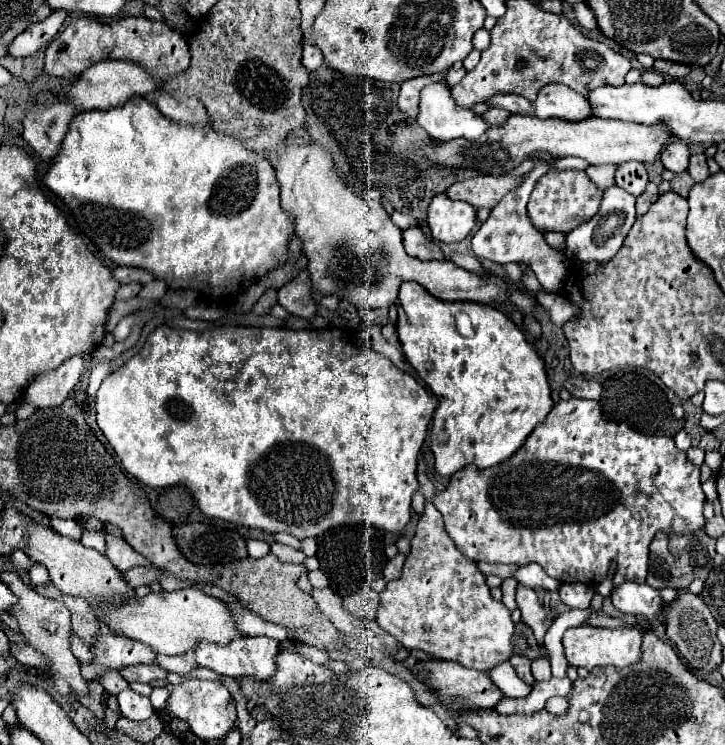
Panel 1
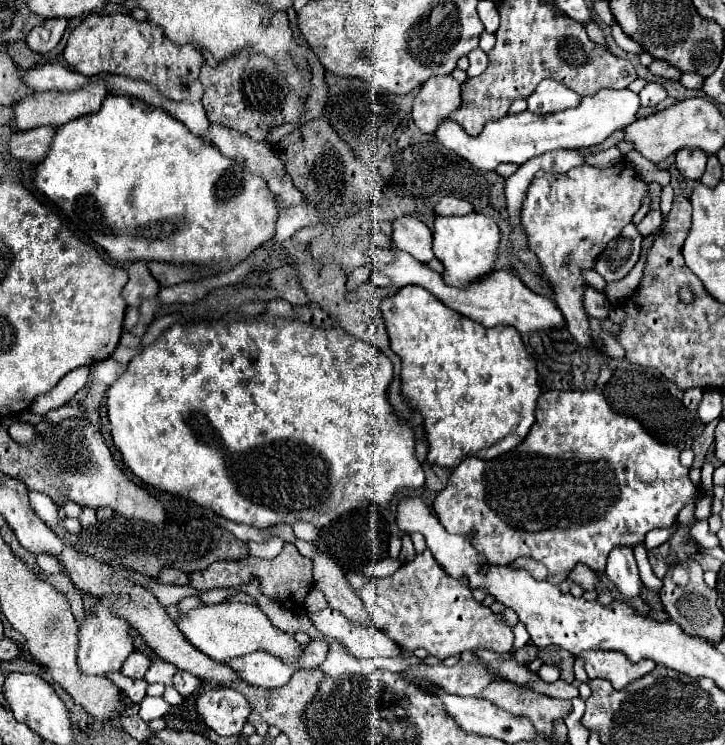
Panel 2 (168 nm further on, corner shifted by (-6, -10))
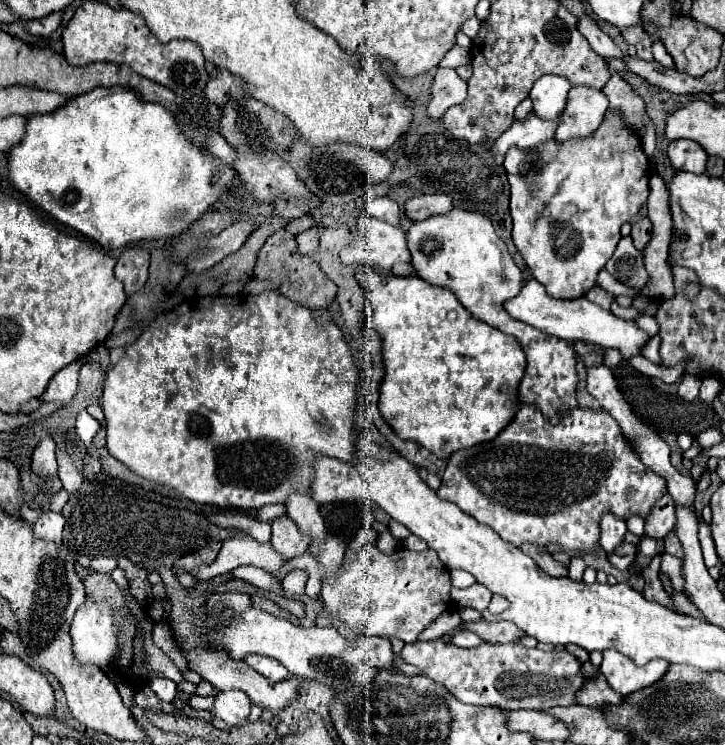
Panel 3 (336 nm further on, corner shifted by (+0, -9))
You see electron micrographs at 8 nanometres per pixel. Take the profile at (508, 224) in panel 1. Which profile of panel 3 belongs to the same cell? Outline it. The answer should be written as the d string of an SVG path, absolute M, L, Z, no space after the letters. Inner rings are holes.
M585 85L573 87L569 91L567 107L561 119L561 137L557 137L557 145L573 139L593 137L597 127L603 121L603 115L609 107L609 101L603 91L589 89Z

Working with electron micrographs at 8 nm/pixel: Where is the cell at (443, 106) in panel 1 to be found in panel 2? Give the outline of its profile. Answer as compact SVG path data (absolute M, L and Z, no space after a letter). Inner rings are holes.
M599 90L595 96L583 96L577 108L569 108L557 114L533 114L529 110L521 114L507 114L501 120L487 122L479 138L469 136L459 124L443 120L437 128L439 142L483 170L495 170L499 164L523 166L527 160L541 156L555 148L589 148L601 144L615 130L631 124L639 110L639 96L631 90Z

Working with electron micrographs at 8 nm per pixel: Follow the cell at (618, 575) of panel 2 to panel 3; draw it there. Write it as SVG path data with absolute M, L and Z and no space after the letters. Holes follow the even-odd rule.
M603 515L601 519L601 547L607 555L611 555L619 545L625 543L625 521L613 517L613 515Z

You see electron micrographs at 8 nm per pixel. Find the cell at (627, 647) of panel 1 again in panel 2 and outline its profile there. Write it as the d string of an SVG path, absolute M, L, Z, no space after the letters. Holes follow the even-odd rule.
M599 650L591 654L579 654L579 656L585 658L585 670L591 680L605 678L615 686L615 690L621 690L627 684L647 676L657 666L653 660L643 660L633 664L631 660L627 660L625 654L611 652L611 650Z

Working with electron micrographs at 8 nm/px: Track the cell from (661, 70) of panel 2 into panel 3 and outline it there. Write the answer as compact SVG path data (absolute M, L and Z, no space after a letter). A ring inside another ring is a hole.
M621 29L621 37L629 43L635 45L637 49L637 57L641 57L643 61L653 61L653 53L651 53L651 37L641 29Z

